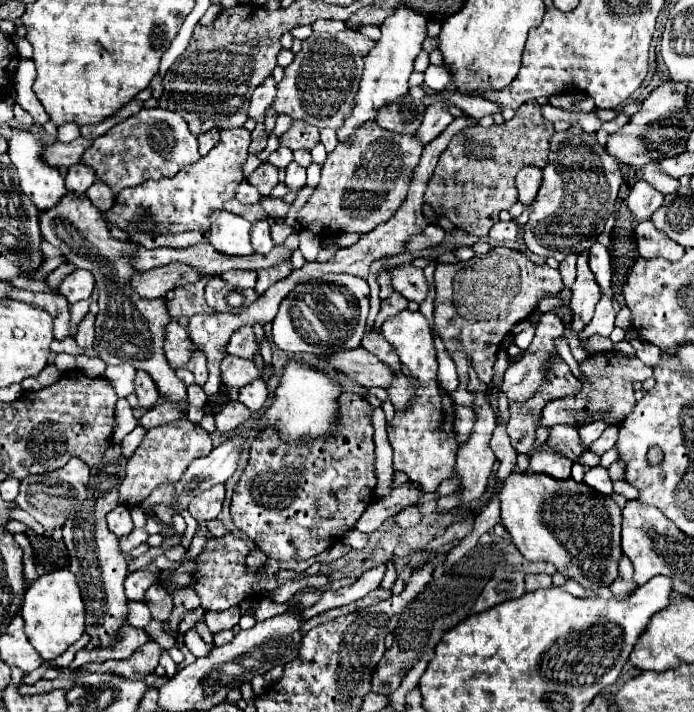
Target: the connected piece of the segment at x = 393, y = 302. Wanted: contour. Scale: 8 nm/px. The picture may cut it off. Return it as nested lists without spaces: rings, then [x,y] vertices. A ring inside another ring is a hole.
[[[393,293],[389,299],[381,301],[381,311],[376,317],[374,327],[380,329],[383,322],[389,317],[395,317],[395,315],[399,315],[405,309],[407,309],[407,299],[403,295],[399,295],[399,293]]]

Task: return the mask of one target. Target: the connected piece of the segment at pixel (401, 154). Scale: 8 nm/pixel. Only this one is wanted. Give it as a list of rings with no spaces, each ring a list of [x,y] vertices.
[[[375,121],[369,123],[369,127],[361,127],[357,135],[353,135],[353,143],[339,143],[335,151],[327,153],[325,165],[321,169],[321,181],[315,187],[313,195],[307,199],[307,203],[297,213],[297,223],[315,233],[317,237],[333,237],[339,231],[341,233],[369,233],[379,223],[389,221],[395,211],[401,207],[401,203],[407,197],[407,189],[413,177],[413,169],[419,163],[421,157],[421,143],[417,143],[417,135],[397,135],[395,131],[385,131]]]

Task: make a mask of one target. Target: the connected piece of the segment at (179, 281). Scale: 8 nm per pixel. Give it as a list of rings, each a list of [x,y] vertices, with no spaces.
[[[169,263],[157,269],[141,271],[131,275],[131,287],[141,295],[141,299],[157,299],[165,297],[169,289],[175,289],[179,285],[189,285],[201,279],[201,275],[183,263]]]

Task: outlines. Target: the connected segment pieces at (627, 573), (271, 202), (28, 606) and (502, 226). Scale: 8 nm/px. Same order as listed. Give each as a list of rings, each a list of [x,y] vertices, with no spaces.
[[[625,555],[619,561],[619,577],[613,581],[609,589],[617,599],[625,599],[625,595],[631,595],[637,589],[637,585],[633,583],[633,565]]]
[[[265,195],[259,199],[259,205],[267,211],[267,215],[271,219],[285,219],[289,213],[289,203],[285,203],[285,199],[281,199],[281,197]]]
[[[57,569],[35,579],[25,593],[21,615],[31,645],[45,661],[65,653],[85,633],[85,607],[75,575],[69,569]]]
[[[511,219],[511,221],[499,221],[499,223],[495,223],[495,225],[491,227],[489,235],[491,235],[493,239],[497,239],[497,241],[511,243],[511,241],[517,239],[517,235],[519,235],[519,227],[515,225],[513,219]]]

